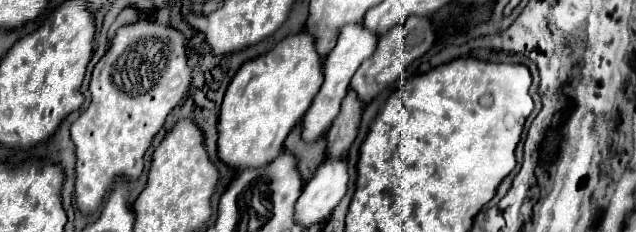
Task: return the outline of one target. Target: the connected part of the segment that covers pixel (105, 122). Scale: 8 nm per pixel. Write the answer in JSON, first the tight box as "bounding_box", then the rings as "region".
{"bounding_box":[70,20,192,214],"region":[[[138,20],[118,28],[108,52],[94,66],[90,80],[90,106],[72,124],[70,136],[76,146],[76,204],[80,212],[92,214],[116,178],[138,180],[144,168],[144,152],[150,148],[152,138],[164,126],[166,116],[180,104],[192,84],[192,68],[188,66],[186,38],[172,26],[162,26],[154,20]]]}

